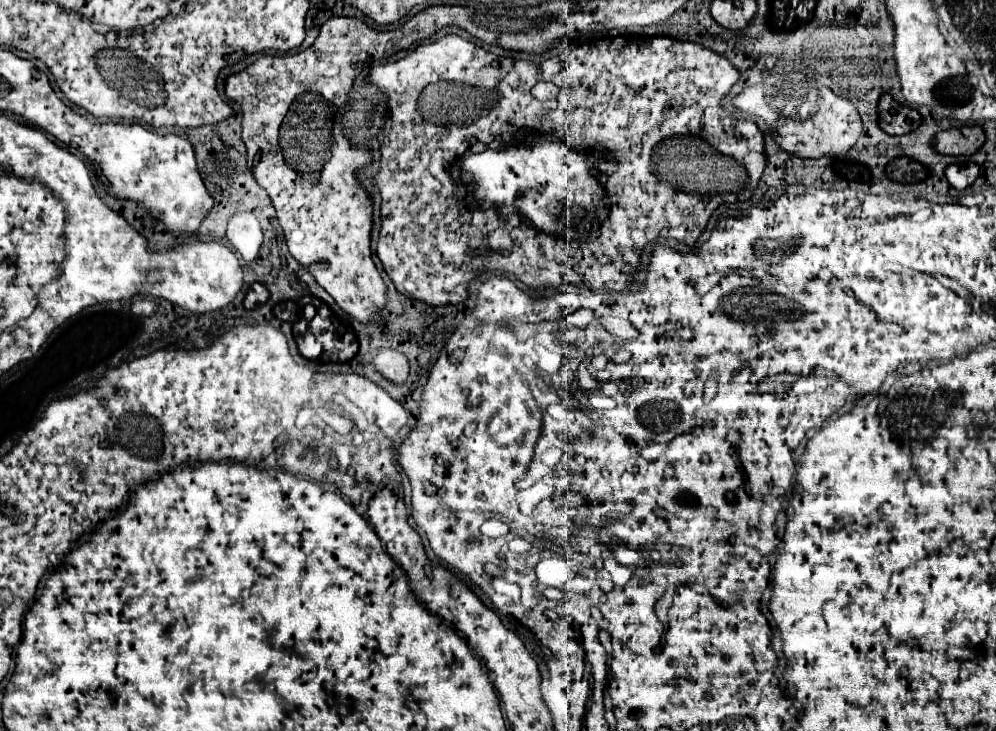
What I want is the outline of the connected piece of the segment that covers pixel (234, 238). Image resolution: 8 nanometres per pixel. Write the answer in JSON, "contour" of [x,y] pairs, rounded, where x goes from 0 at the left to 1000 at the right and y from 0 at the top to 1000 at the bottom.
{"contour":[[[237,291],[229,305],[227,324],[243,349],[243,354],[251,360],[259,349],[259,341],[265,330],[265,316],[253,291]]]}

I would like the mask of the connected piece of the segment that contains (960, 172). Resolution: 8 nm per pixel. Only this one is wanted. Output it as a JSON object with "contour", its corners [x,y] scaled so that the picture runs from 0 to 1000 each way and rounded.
{"contour":[[[958,223],[950,231],[950,242],[954,253],[958,253],[960,259],[972,256],[974,250],[980,248],[982,239],[984,239],[984,228],[980,223]]]}

